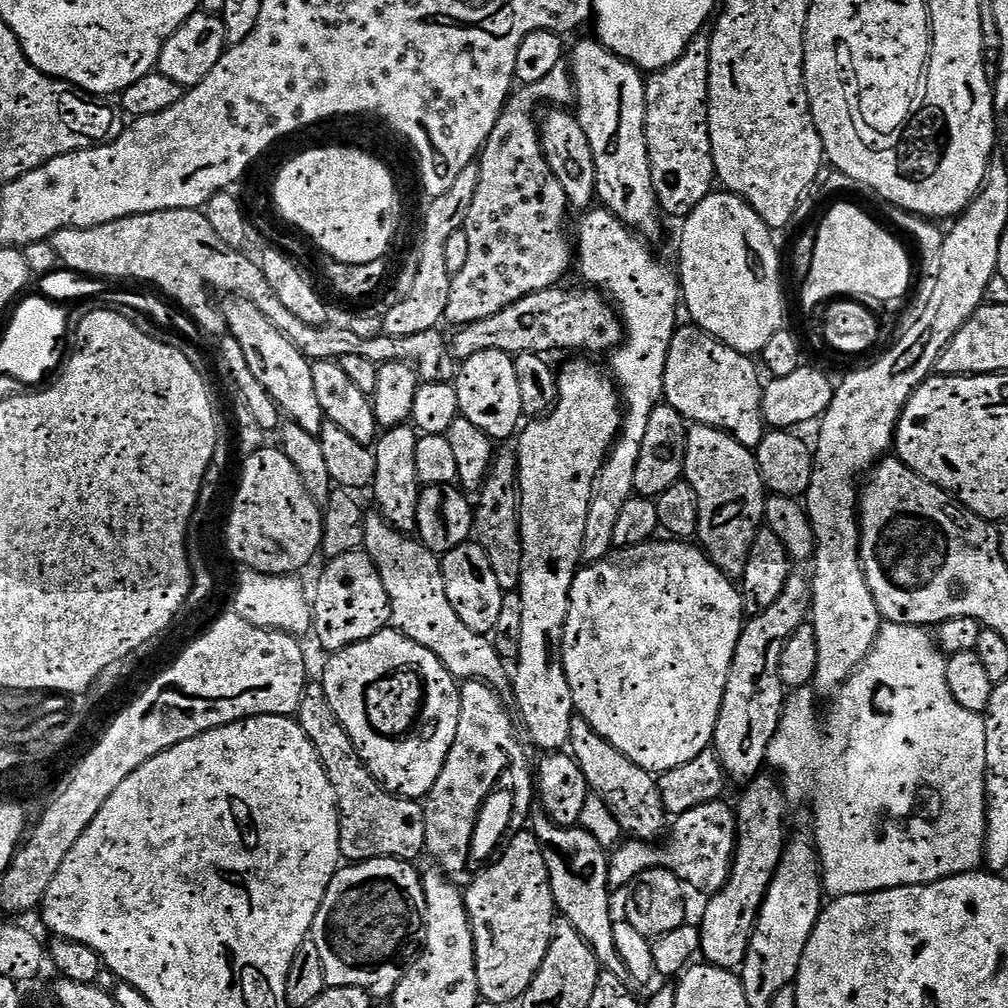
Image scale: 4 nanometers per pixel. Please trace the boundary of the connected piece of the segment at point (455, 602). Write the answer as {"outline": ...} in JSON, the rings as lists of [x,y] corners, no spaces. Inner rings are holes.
{"outline":[[[469,542],[443,553],[440,568],[444,571],[444,584],[454,610],[458,610],[458,618],[462,618],[470,630],[492,634],[504,616],[506,593],[498,582],[498,574],[494,574],[490,554],[483,543]]]}

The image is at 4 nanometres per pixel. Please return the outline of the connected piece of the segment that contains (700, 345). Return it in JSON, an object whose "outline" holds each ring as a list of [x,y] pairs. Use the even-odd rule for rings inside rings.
{"outline":[[[687,326],[688,328],[681,327],[679,331],[677,331],[676,337],[674,338],[674,342],[672,343],[672,353],[668,355],[668,374],[666,377],[666,383],[664,386],[664,392],[666,395],[666,402],[670,405],[674,410],[678,410],[683,414],[685,418],[689,421],[695,422],[697,424],[709,424],[711,428],[719,428],[721,432],[727,432],[729,436],[734,437],[742,446],[746,446],[747,448],[751,448],[753,450],[760,447],[760,443],[764,441],[766,435],[766,421],[764,419],[764,389],[765,385],[760,384],[760,372],[761,369],[758,367],[756,369],[756,364],[751,355],[739,352],[738,350],[734,350],[730,346],[726,346],[722,341],[715,340],[714,337],[710,335],[708,332],[701,332],[699,328],[695,326]]]}

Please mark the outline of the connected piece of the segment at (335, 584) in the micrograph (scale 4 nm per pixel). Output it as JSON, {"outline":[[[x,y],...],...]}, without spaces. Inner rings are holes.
{"outline":[[[363,550],[344,553],[327,561],[324,573],[314,588],[314,636],[320,639],[320,644],[328,648],[329,653],[340,652],[363,640],[369,640],[374,634],[383,632],[389,627],[392,619],[392,599],[382,578],[380,570],[373,562],[371,556]]]}

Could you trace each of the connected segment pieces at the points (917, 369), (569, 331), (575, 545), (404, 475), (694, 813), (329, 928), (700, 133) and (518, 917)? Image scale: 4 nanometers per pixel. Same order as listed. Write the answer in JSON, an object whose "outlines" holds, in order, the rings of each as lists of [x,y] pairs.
{"outlines":[[[[937,279],[932,284],[932,293],[928,296],[928,305],[925,306],[924,313],[905,330],[904,337],[881,360],[874,361],[869,368],[860,368],[857,372],[850,373],[841,384],[838,384],[832,402],[818,424],[820,441],[814,444],[814,460],[818,467],[806,493],[806,513],[811,521],[812,535],[815,536],[816,578],[812,580],[810,623],[818,638],[816,680],[819,683],[840,686],[851,679],[860,671],[864,660],[871,655],[880,634],[880,608],[876,605],[876,599],[868,585],[862,559],[862,520],[858,515],[858,485],[861,483],[860,475],[863,472],[871,473],[874,466],[893,451],[900,416],[903,415],[913,391],[926,379],[922,374],[922,345],[927,342],[928,336],[932,336],[932,328],[936,328],[936,316],[940,316],[944,300],[943,292],[944,284]]],[[[592,286],[564,287],[535,292],[482,322],[457,327],[453,331],[456,333],[450,336],[457,361],[474,358],[474,354],[482,354],[482,350],[498,350],[515,358],[522,352],[549,354],[559,348],[600,348],[610,343],[612,327],[616,322],[618,324],[618,316],[604,305],[605,297]]],[[[576,360],[568,364],[558,372],[560,382],[560,394],[555,406],[543,418],[536,418],[531,421],[528,429],[525,427],[519,433],[520,452],[518,451],[518,487],[520,490],[520,536],[524,539],[524,562],[522,575],[518,589],[520,604],[524,607],[524,617],[520,620],[520,669],[514,672],[514,688],[516,684],[516,704],[520,707],[520,716],[532,735],[532,740],[542,750],[552,750],[552,738],[566,738],[566,734],[572,734],[572,721],[577,715],[574,694],[570,690],[570,682],[566,678],[564,669],[564,629],[568,626],[568,614],[572,607],[572,583],[576,580],[576,573],[582,567],[584,545],[587,538],[587,518],[590,514],[592,499],[598,488],[598,477],[609,459],[610,453],[622,431],[625,409],[622,407],[622,392],[615,379],[607,371],[603,372],[596,364],[583,364]]],[[[401,426],[387,429],[374,445],[376,453],[374,489],[376,488],[376,500],[380,503],[379,515],[383,516],[393,528],[405,534],[415,533],[418,528],[422,491],[416,461],[416,447],[419,441],[420,436],[415,427]]],[[[723,799],[714,802],[706,802],[702,806],[694,806],[694,810],[679,813],[675,817],[672,828],[672,841],[669,844],[656,844],[660,842],[649,842],[639,838],[628,838],[628,841],[621,846],[617,852],[611,853],[608,862],[608,883],[613,889],[624,888],[628,883],[631,885],[633,881],[640,877],[647,868],[663,868],[669,862],[668,860],[676,860],[675,867],[678,869],[678,875],[689,889],[701,888],[707,894],[715,894],[727,884],[730,874],[732,873],[732,864],[736,859],[736,843],[738,841],[738,816],[728,804],[724,804]]],[[[378,858],[352,862],[347,866],[341,867],[330,882],[330,903],[327,907],[320,908],[316,915],[314,943],[322,954],[326,982],[329,988],[358,986],[371,992],[373,997],[388,998],[398,986],[398,982],[402,982],[404,975],[411,970],[426,943],[428,903],[424,882],[421,873],[416,873],[417,865],[406,860]]],[[[692,46],[682,59],[655,73],[648,84],[648,149],[652,158],[652,181],[661,209],[672,216],[680,216],[679,218],[687,217],[707,196],[711,196],[718,180],[708,129],[708,87],[711,74],[709,53],[699,52],[696,46]]],[[[531,830],[520,832],[510,840],[504,857],[494,861],[485,872],[476,872],[464,892],[474,942],[481,950],[476,959],[480,994],[498,1006],[519,1001],[526,994],[558,927],[556,894],[552,890],[544,845]]]]}

